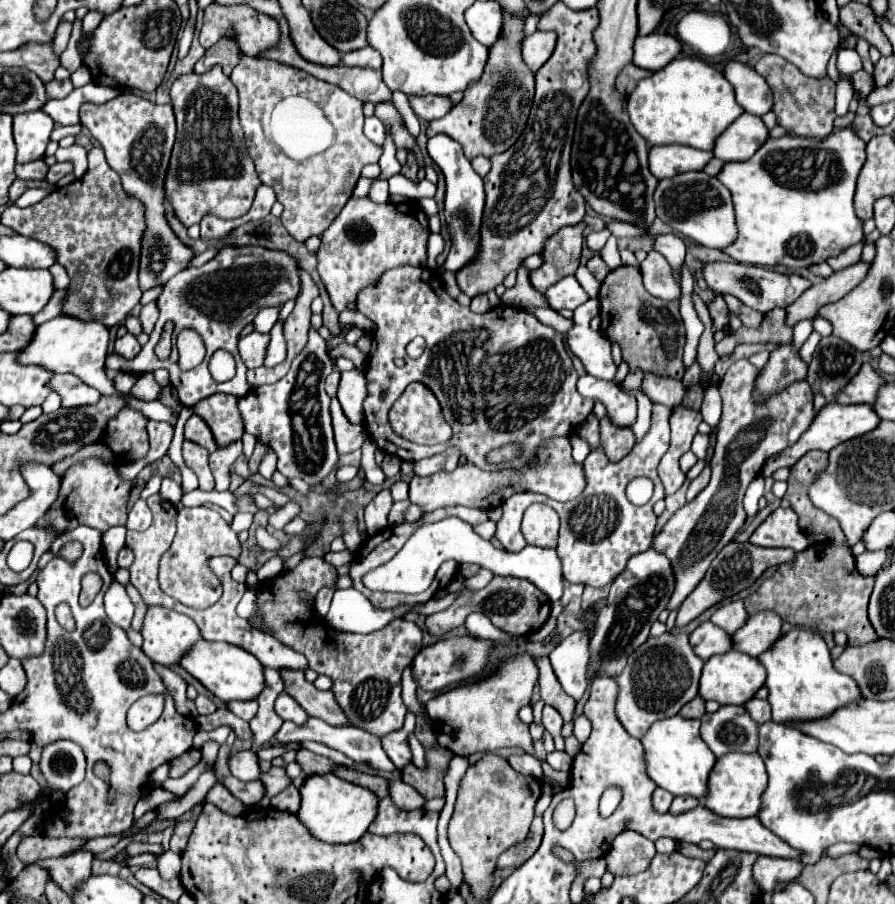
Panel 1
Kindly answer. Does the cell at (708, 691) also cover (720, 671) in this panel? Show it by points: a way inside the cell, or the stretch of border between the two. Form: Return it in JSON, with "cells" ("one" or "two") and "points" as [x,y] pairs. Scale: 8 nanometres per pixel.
{"cells":"one","points":[[714,679]]}

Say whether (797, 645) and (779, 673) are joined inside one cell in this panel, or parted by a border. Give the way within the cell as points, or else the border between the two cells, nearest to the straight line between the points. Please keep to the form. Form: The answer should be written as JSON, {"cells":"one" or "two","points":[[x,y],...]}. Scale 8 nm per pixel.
{"cells":"one","points":[[790,660]]}

